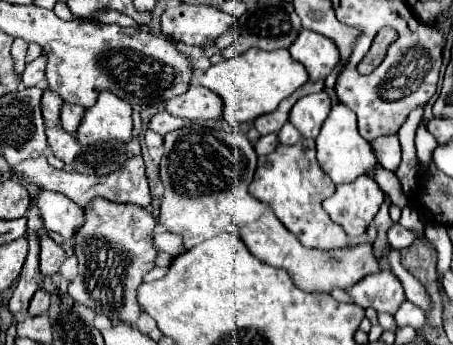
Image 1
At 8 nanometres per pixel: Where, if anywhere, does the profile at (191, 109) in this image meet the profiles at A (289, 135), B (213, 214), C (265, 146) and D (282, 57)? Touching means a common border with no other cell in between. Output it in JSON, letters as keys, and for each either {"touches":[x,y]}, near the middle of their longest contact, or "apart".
{"A":"apart","B":{"touches":[193,121]},"C":"apart","D":{"touches":[216,94]}}

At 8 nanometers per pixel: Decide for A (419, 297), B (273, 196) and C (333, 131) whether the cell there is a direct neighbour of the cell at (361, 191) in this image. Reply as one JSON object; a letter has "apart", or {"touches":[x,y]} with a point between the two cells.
{"A":"apart","B":{"touches":[331,218]},"C":{"touches":[351,180]}}

